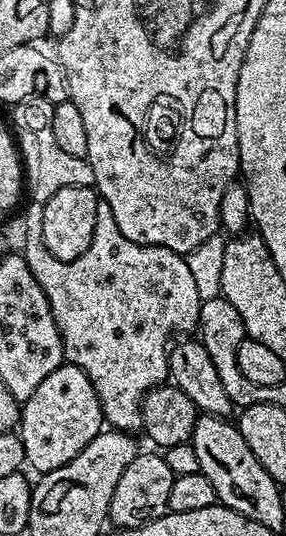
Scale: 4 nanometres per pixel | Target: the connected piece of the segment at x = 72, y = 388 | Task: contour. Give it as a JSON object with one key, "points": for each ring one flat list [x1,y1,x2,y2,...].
{"points":[[64,364,49,372,49,376,37,384,37,392,22,403,17,435,24,444,26,465,44,475,69,464,104,426,103,409,89,376,85,376,81,368]]}

